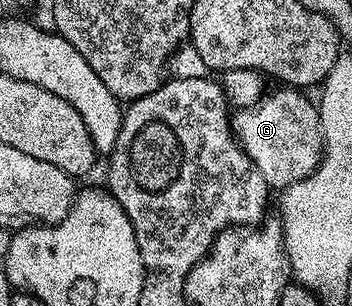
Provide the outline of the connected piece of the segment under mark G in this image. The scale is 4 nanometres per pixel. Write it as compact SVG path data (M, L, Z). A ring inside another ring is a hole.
M297 88L270 89L262 94L254 106L242 106L232 115L231 129L253 166L274 191L303 180L307 168L321 163L325 152L323 128L319 120L317 102Z

